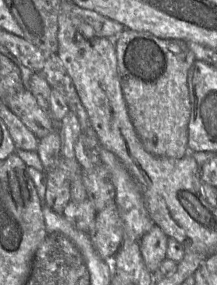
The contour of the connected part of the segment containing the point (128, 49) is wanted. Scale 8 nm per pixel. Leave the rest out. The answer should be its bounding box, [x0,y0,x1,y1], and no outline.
[113,28,196,158]

